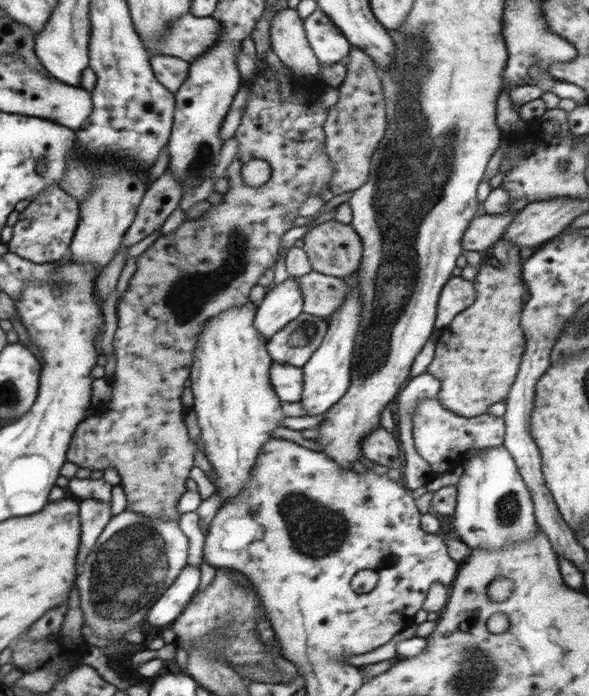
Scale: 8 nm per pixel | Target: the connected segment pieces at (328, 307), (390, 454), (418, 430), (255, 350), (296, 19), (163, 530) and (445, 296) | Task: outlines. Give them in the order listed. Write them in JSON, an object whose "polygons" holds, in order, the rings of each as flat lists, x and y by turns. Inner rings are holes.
{"polygons":[[[312,271,296,277,300,292,304,296,303,313,329,319,342,306,350,286,344,278]],[[378,426,362,438,362,455,388,468,402,468,403,457,394,433]],[[438,398,420,400,412,412,413,441,418,454,434,472,452,473,464,465,463,456,470,448,495,447,504,442,505,422,503,416,489,413,477,417,458,416,440,404]],[[250,302,242,306,227,309,220,315,204,322,202,332,198,334,192,366,189,372,190,388,193,394,193,406,196,411,198,424,201,428,199,443,204,446,206,456,212,464,212,483,220,496,222,503,230,498,236,498,246,482,250,480,250,470,254,468,254,462,260,454,261,448,268,440,272,440,272,432,276,428,282,428,284,424,284,412,282,401,270,383,270,366,273,360,267,351,266,340,258,334,254,328,255,318,254,303]],[[294,8,279,10,270,24,271,50,284,63,294,79,316,76,320,66,309,46,303,19]],[[127,511,112,516,90,556,86,558,84,572,76,580,82,600,83,625,90,625,98,637,120,640,128,630,139,629,143,620,146,620,148,610,183,572,182,568,187,566,188,554,189,539,179,528,178,521,151,520]],[[461,276,450,277,441,290,437,304,435,328,449,325,460,312,474,302,476,291,474,283]]]}

